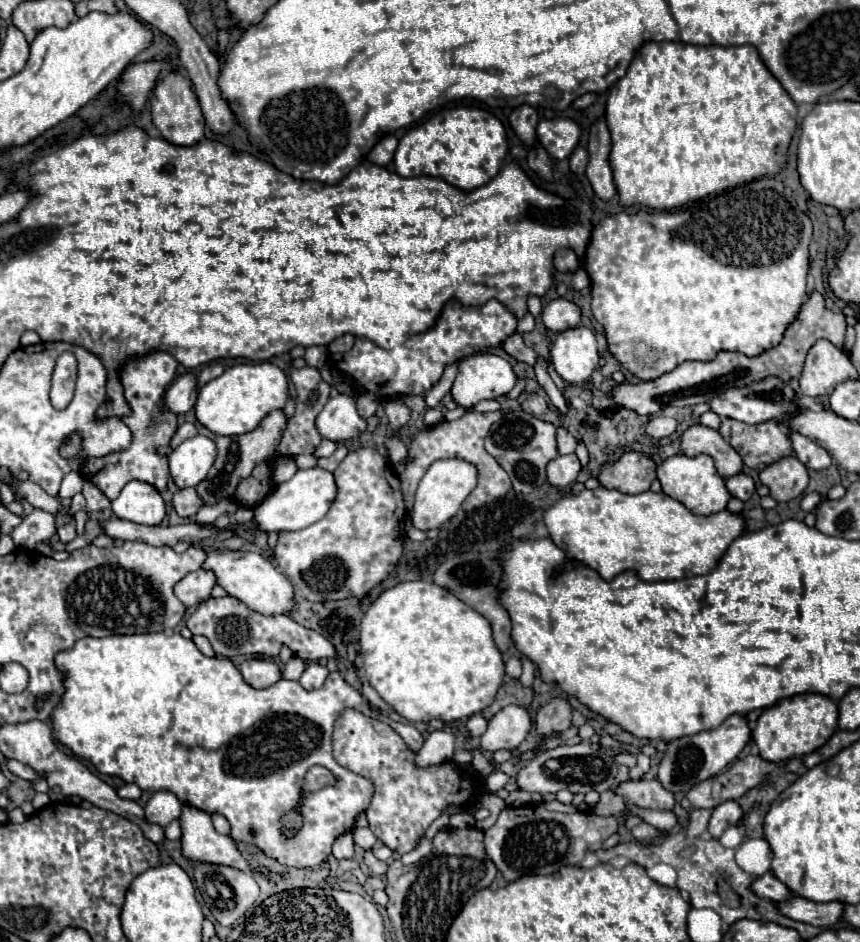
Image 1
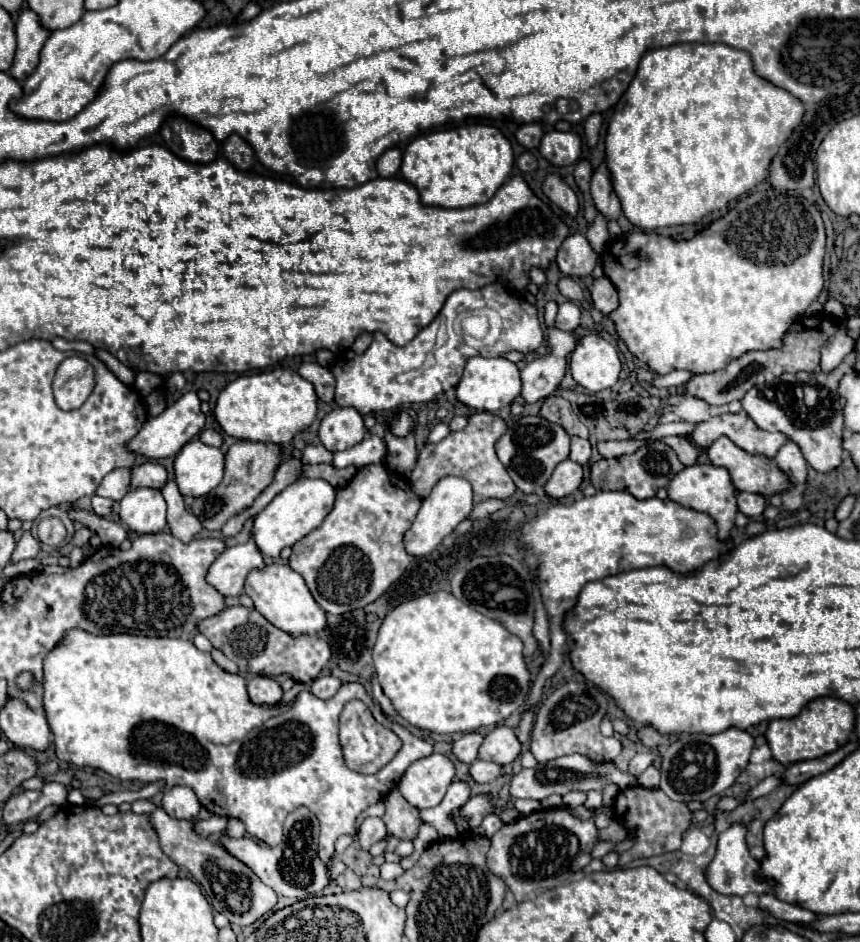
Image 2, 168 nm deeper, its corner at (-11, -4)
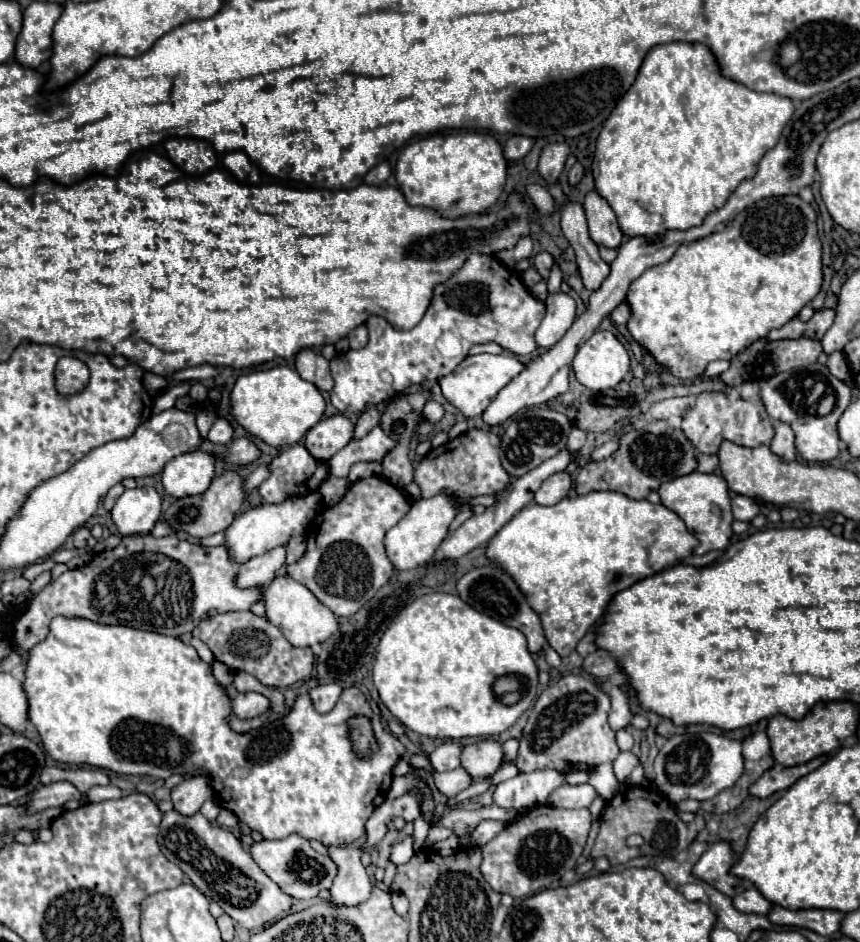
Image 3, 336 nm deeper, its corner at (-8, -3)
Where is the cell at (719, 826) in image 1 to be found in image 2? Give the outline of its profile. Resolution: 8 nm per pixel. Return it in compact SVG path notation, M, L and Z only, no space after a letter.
M733 824L725 832L719 834L717 854L711 860L711 864L705 868L705 878L707 878L709 886L713 890L717 890L719 894L725 894L725 896L733 896L733 894L735 896L745 896L749 892L753 892L753 894L765 894L765 892L769 892L769 888L773 888L771 882L765 882L765 880L757 878L759 862L747 850L745 832L747 830L745 830L743 824Z

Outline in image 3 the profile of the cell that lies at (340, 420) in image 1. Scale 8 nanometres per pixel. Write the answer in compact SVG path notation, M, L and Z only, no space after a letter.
M332 415L314 425L306 435L306 449L312 457L328 461L354 437L354 425L346 415Z

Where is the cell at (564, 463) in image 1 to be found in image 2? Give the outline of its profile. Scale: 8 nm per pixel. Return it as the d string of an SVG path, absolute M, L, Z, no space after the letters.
M563 460L551 480L547 480L545 484L545 494L553 500L559 500L559 498L565 498L565 496L571 496L579 490L579 484L583 480L583 468L579 464L575 464L573 460Z

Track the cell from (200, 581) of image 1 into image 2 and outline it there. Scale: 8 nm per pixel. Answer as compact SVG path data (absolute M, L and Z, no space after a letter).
M249 540L245 544L227 548L209 568L207 580L223 596L239 596L245 590L243 586L245 586L247 574L259 568L265 568L265 560L257 550L255 542Z

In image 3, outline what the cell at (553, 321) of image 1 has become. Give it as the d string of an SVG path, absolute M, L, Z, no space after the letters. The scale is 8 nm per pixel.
M566 293L548 295L546 299L546 315L542 319L542 325L536 331L536 343L538 347L552 347L552 343L560 341L562 335L568 331L568 327L576 319L576 303Z

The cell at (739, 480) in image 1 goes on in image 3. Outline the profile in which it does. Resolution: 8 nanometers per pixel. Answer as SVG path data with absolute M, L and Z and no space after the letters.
M734 495L732 499L732 513L734 513L734 519L738 521L752 521L756 515L758 515L758 503L752 499L752 497L746 497L746 495Z

